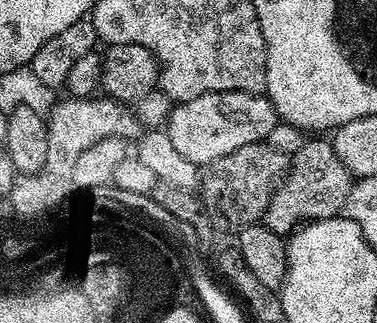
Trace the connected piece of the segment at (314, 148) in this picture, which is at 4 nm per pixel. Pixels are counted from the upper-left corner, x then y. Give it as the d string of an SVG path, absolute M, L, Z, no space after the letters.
M309 139L291 157L290 167L281 180L280 187L270 198L262 223L275 232L291 234L305 222L339 217L348 207L348 195L352 193L353 183L354 177L332 149L331 139Z

